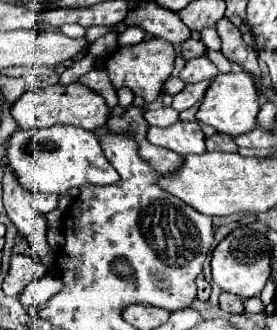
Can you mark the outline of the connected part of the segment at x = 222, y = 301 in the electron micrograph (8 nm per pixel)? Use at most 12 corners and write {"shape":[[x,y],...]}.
{"shape":[[231,293],[219,295],[219,307],[229,313],[243,313],[243,301]]}

